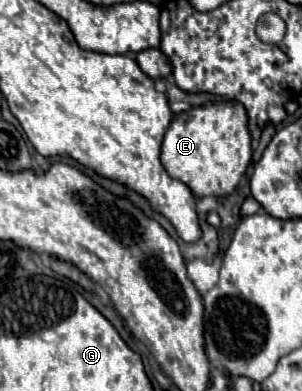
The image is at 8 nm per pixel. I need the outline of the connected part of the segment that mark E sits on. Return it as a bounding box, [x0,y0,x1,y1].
[162,102,250,198]

